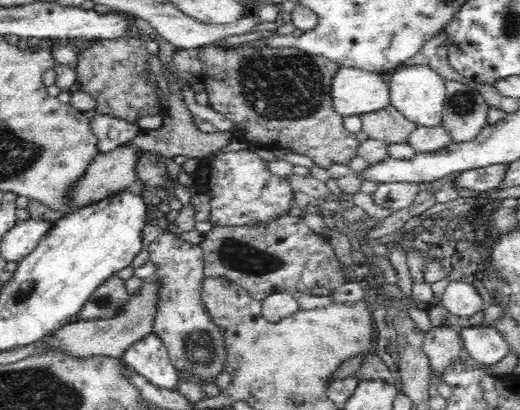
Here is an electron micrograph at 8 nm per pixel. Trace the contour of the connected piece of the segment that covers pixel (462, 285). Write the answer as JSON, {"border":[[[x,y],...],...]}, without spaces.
{"border":[[[450,281],[441,297],[440,305],[450,314],[468,318],[483,310],[483,298],[478,289],[467,282]]]}

